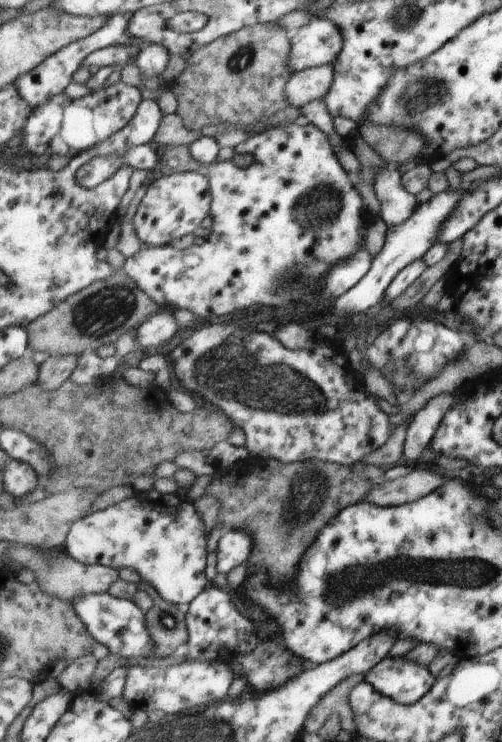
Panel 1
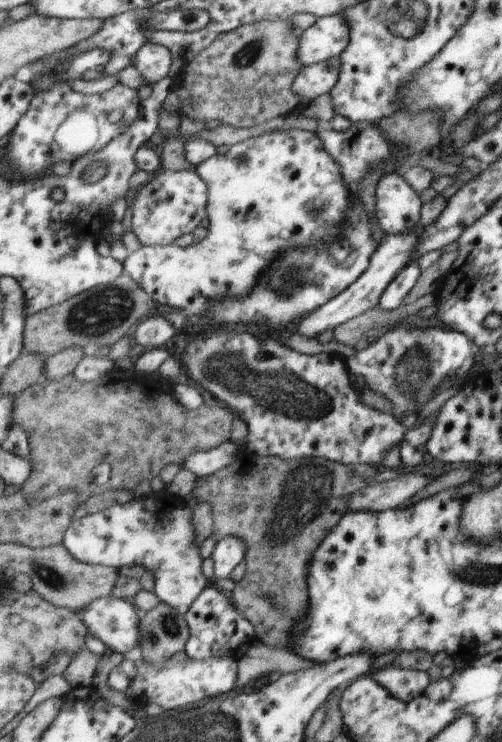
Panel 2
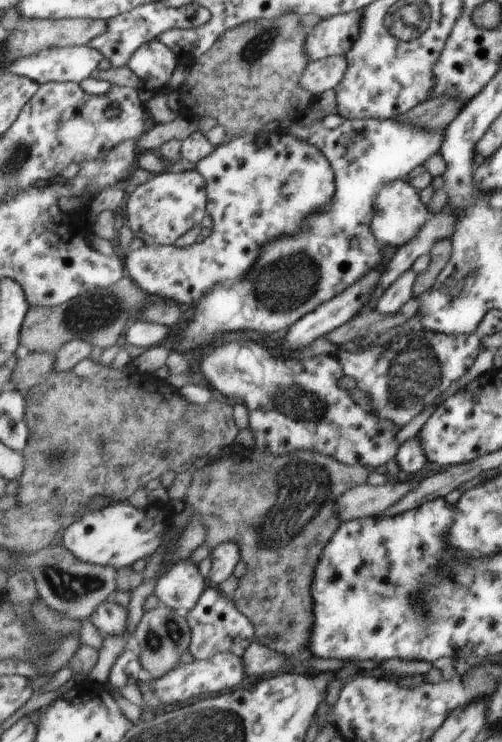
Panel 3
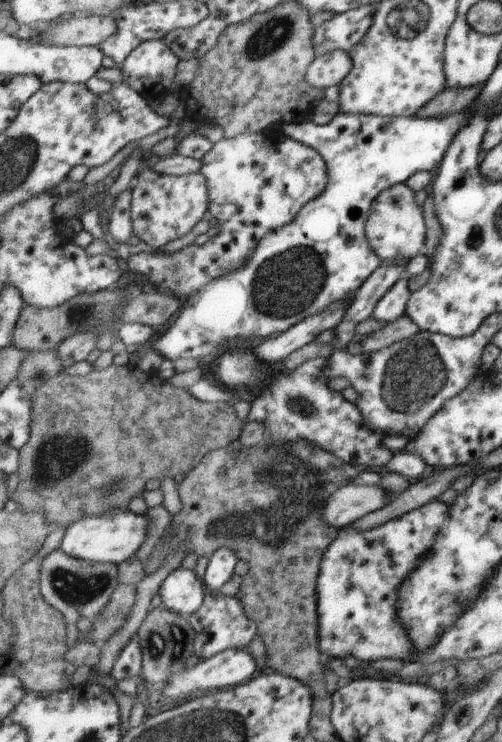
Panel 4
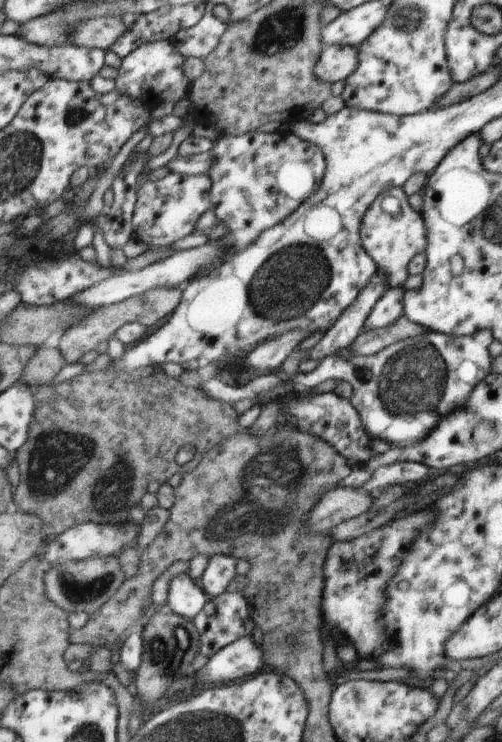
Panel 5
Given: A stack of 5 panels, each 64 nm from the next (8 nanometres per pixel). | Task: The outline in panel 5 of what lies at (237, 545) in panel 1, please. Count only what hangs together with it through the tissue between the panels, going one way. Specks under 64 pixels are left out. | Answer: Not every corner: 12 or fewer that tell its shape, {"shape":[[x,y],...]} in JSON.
{"shape":[[221,553],[212,558],[201,582],[216,599],[238,574],[236,558]]}

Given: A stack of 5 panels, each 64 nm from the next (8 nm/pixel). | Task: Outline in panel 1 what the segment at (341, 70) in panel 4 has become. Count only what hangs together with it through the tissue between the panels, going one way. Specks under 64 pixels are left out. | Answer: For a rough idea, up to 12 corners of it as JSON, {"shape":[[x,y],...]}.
{"shape":[[334,65],[293,73],[285,87],[290,106],[326,97]]}

